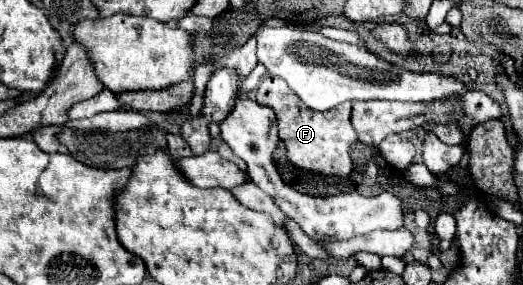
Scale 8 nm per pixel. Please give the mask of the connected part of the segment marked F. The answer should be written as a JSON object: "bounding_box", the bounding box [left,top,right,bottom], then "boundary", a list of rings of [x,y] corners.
{"bounding_box":[257,76,357,176],"boundary":[[[267,76],[259,84],[257,102],[275,110],[279,138],[285,142],[287,158],[297,168],[325,176],[349,176],[349,172],[353,170],[349,150],[351,144],[357,140],[357,134],[349,122],[351,102],[339,104],[327,112],[315,112],[311,108],[305,108],[301,98],[281,78],[273,78],[273,76]]]}

